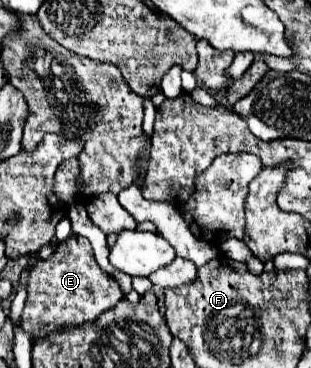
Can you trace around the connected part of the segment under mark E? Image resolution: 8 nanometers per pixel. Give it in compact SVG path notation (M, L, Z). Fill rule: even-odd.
M71 235L49 259L31 267L27 279L27 301L21 313L21 329L31 337L31 343L35 343L49 333L93 323L103 311L111 309L121 299L123 293L115 279L97 265L91 243L81 235Z

